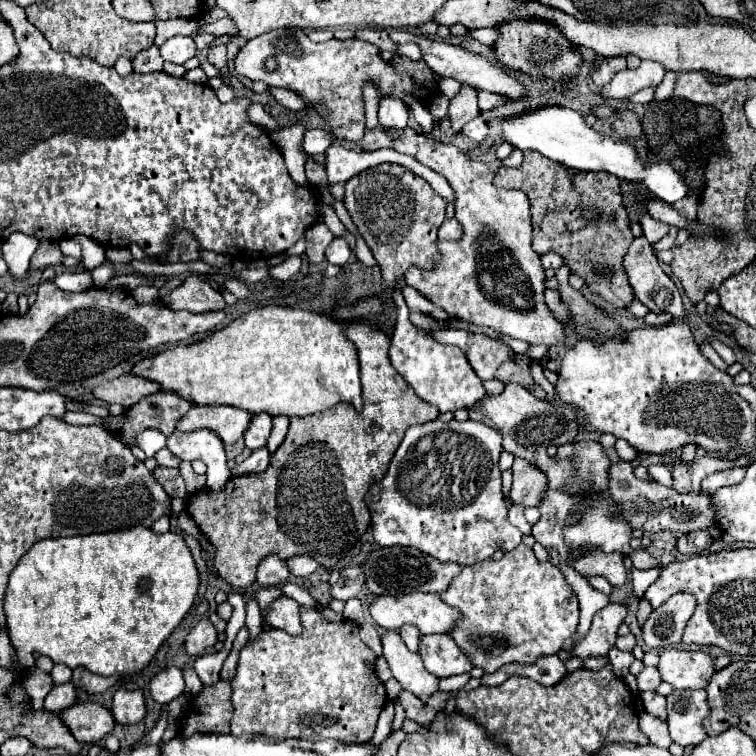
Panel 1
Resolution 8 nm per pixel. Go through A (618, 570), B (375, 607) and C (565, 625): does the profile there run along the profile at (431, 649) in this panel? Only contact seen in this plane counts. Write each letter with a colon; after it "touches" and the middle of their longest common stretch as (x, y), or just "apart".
A: apart
B: touches (436, 633)
C: touches (461, 649)

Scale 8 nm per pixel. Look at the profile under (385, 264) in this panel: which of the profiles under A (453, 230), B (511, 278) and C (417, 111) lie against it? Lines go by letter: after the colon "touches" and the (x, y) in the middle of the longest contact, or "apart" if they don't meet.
A: touches (439, 227)
B: touches (425, 268)
C: apart

